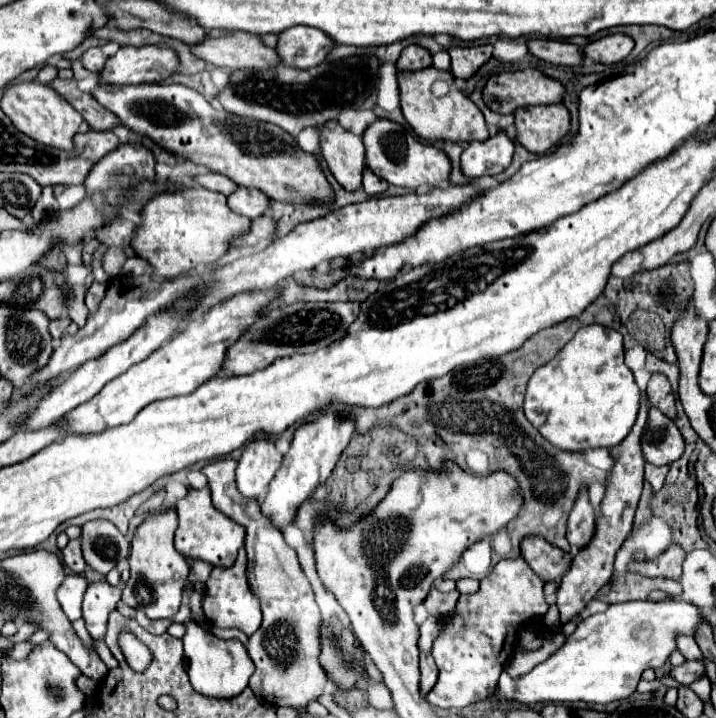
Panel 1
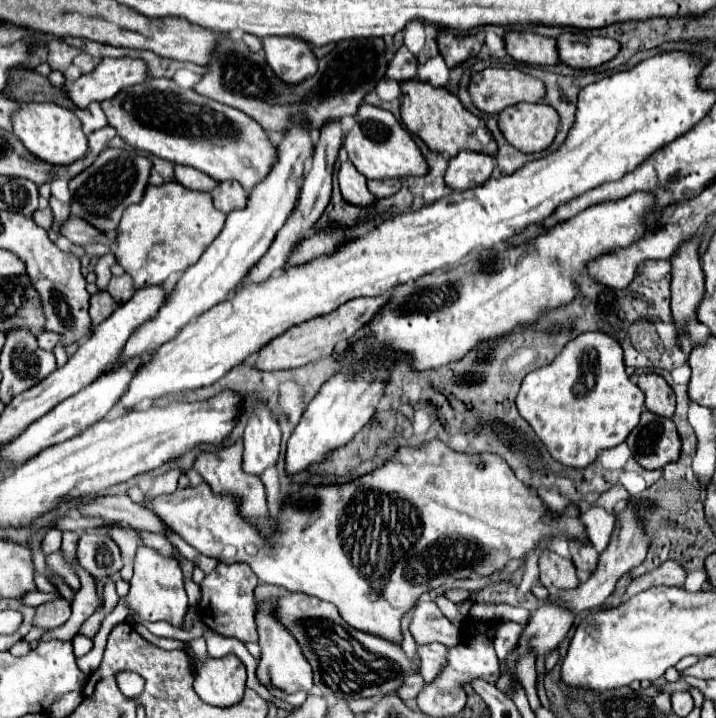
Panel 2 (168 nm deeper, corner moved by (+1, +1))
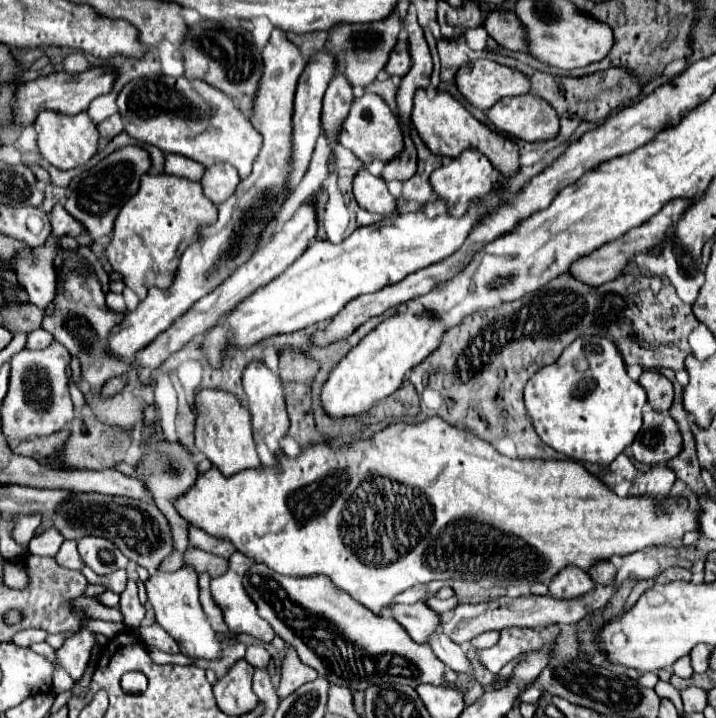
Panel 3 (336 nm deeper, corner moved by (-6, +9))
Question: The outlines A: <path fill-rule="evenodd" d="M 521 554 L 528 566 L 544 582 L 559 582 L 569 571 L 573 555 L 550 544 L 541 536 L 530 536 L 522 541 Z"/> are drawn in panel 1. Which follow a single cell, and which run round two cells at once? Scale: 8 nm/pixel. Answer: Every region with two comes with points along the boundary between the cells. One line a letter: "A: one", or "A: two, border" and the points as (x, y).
A: one

